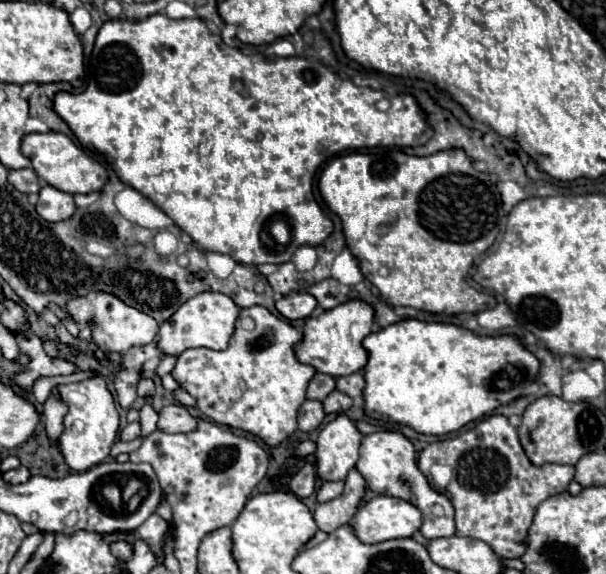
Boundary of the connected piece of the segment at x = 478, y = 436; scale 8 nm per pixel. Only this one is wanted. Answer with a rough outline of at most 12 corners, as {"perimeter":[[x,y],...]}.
{"perimeter":[[504,415],[430,443],[456,535],[520,557],[572,465],[532,465]]}

